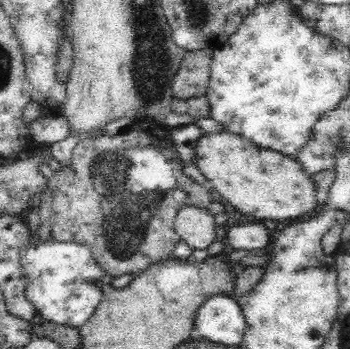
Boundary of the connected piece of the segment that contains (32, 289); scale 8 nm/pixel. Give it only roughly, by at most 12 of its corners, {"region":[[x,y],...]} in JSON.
{"region":[[41,242],[20,252],[41,318],[83,326],[104,271],[89,247]]}

